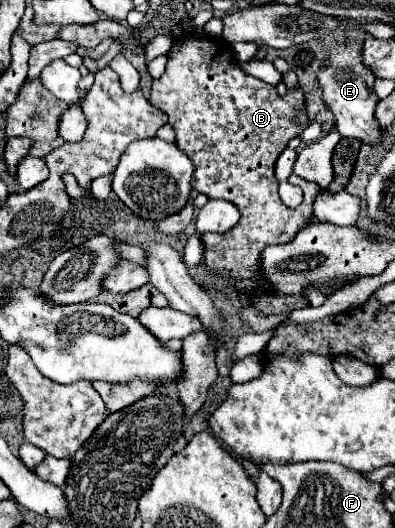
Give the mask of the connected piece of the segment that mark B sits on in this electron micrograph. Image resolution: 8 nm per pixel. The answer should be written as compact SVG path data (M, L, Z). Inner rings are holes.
M181 35L169 51L165 73L151 85L149 101L169 117L169 125L177 133L175 145L185 151L195 165L193 191L209 199L233 201L241 211L241 223L229 233L199 235L205 251L205 267L221 275L221 279L241 295L247 295L259 313L267 317L287 315L293 309L309 307L309 299L303 293L285 295L277 289L269 289L261 273L261 253L269 245L293 241L295 235L311 223L315 197L325 193L325 187L309 183L296 174L289 177L289 183L303 189L303 203L297 209L289 209L277 193L275 161L287 143L307 127L303 91L299 87L279 97L273 85L245 75L235 65L231 49L225 47L229 47L229 43L223 37ZM293 115L299 117L301 125L293 123Z

